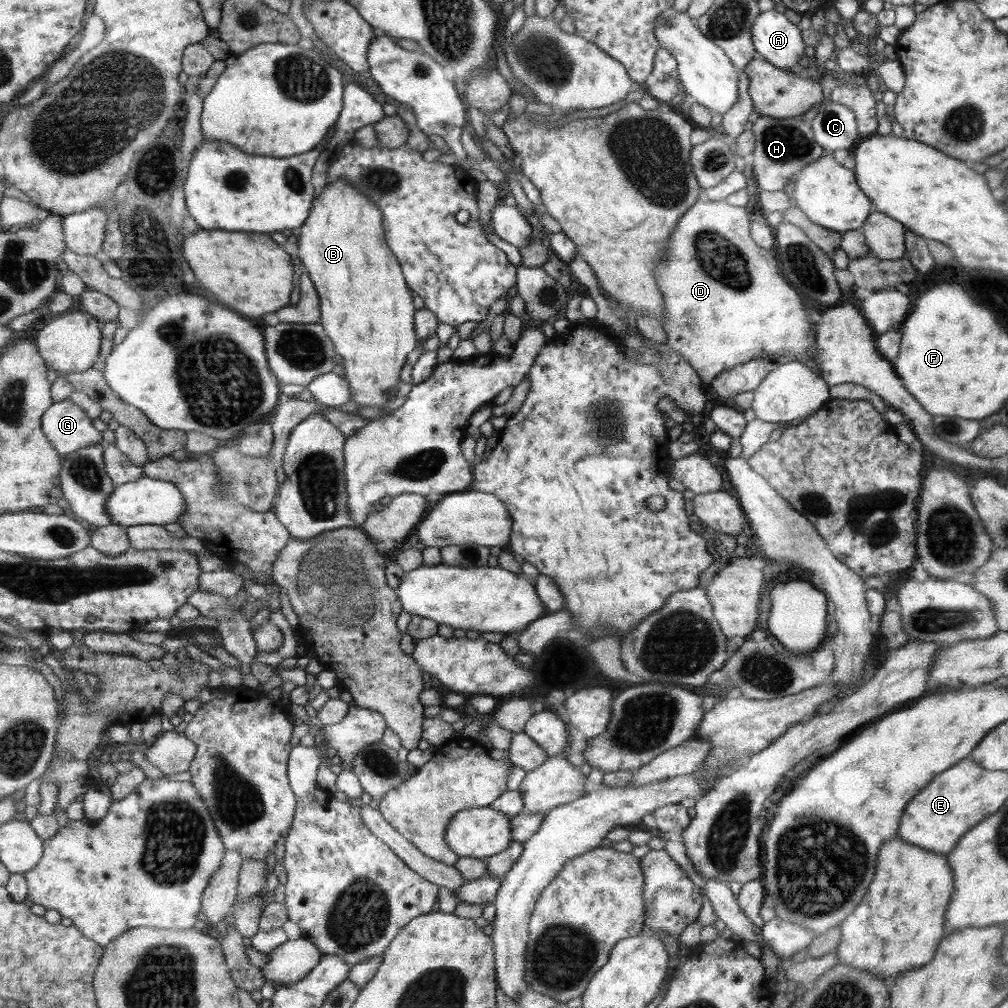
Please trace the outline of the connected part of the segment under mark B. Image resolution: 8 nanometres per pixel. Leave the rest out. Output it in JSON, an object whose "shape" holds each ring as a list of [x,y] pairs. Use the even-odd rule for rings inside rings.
{"shape":[[[340,177],[325,185],[323,192],[313,200],[308,219],[296,232],[294,241],[301,265],[312,279],[319,296],[321,326],[335,351],[344,359],[344,378],[349,384],[351,400],[361,404],[360,408],[382,408],[388,400],[394,400],[400,370],[406,364],[406,356],[416,349],[419,339],[415,332],[416,309],[412,305],[412,292],[400,264],[384,240],[380,210]]]}

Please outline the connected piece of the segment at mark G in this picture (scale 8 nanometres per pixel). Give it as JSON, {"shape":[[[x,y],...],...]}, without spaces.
{"shape":[[[69,398],[53,402],[42,415],[41,427],[46,438],[62,457],[87,447],[103,445],[103,433],[92,425],[91,419],[83,408]]]}

